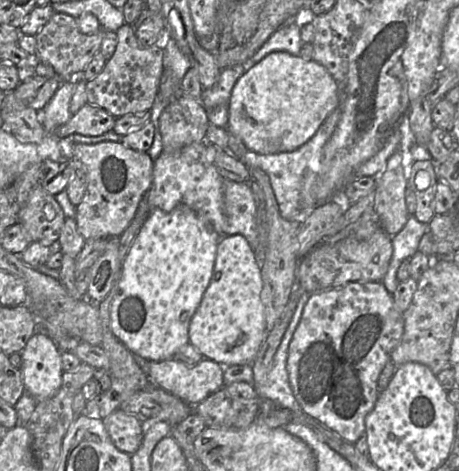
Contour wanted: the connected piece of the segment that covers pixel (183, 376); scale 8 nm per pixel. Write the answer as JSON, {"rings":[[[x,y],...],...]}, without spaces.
{"rings":[[[135,356],[137,363],[146,373],[153,386],[158,386],[165,391],[177,396],[191,406],[196,406],[208,396],[215,393],[224,386],[224,366],[210,359],[202,359],[197,365],[188,366],[176,359],[168,359],[161,362],[145,360]]]}

